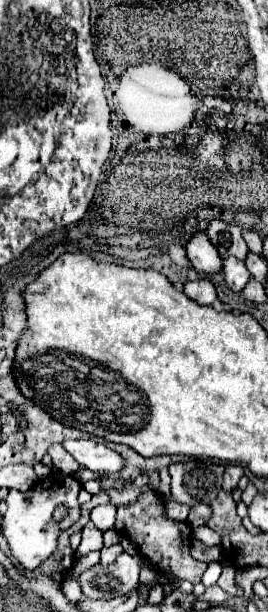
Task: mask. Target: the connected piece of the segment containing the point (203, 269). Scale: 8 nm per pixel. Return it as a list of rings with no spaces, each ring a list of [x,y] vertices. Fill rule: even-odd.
[[[204,231],[194,233],[188,243],[184,245],[186,257],[192,263],[192,267],[198,273],[220,273],[222,271],[222,257],[218,255],[216,247],[210,243],[210,239],[204,235]]]

